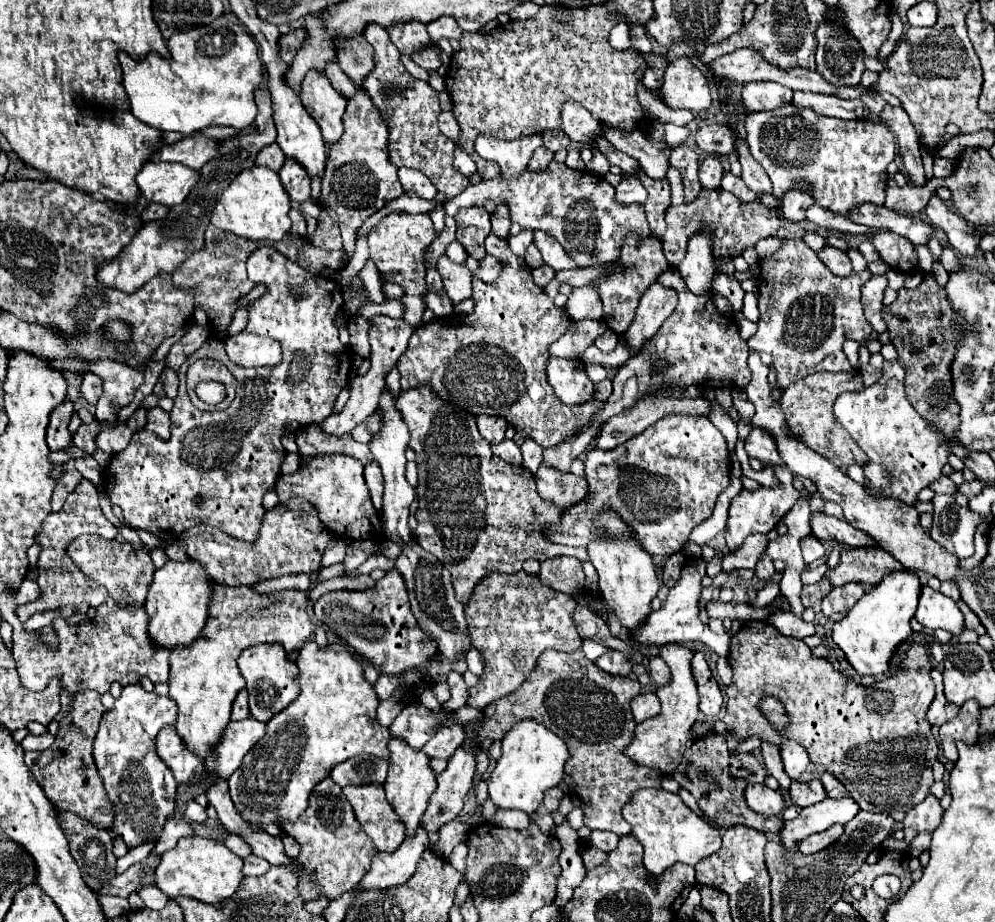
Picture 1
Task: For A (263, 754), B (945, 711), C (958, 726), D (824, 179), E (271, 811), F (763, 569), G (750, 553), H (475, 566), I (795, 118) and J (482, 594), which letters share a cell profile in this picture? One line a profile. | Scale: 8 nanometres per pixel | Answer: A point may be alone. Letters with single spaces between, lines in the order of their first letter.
A E
B
C
D I
F
G
H
J

